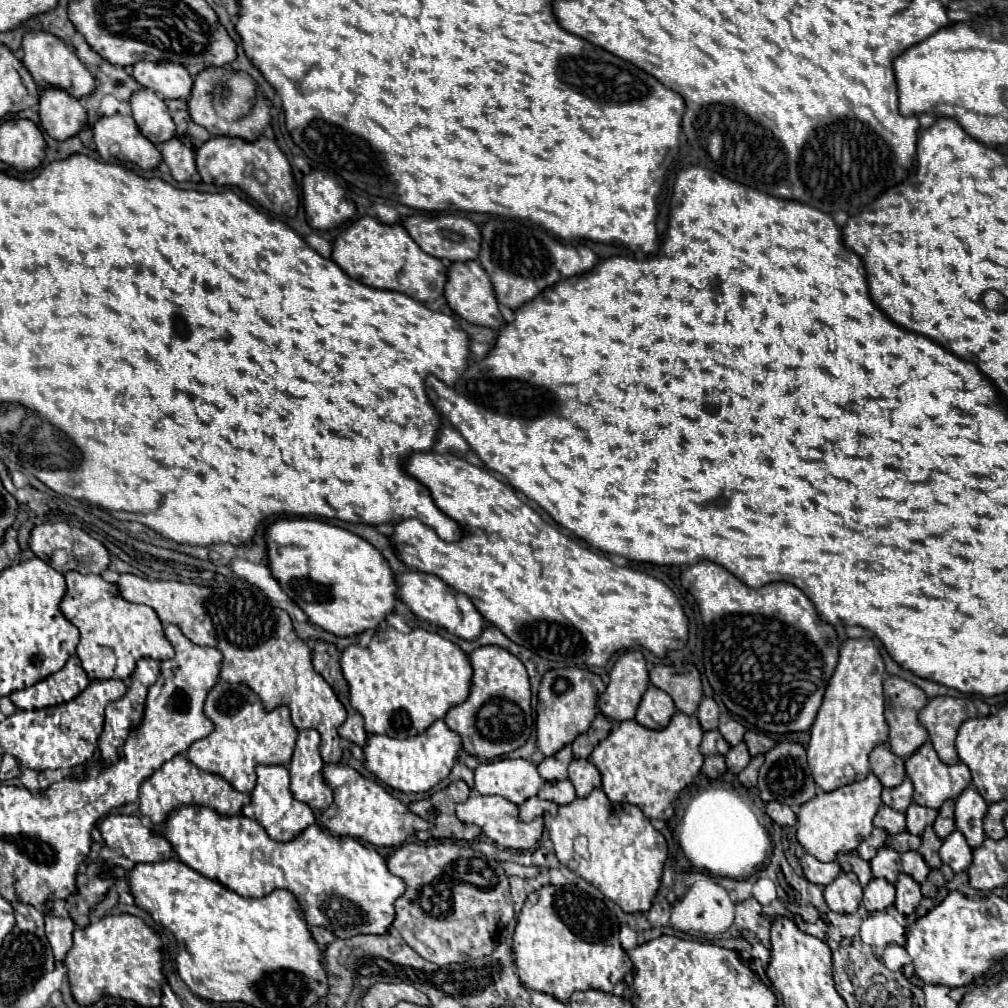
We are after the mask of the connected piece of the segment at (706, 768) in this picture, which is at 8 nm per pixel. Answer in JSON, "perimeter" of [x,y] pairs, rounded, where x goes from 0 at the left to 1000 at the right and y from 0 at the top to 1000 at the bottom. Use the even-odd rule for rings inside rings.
{"perimeter":[[[707,749],[707,751],[699,751],[699,757],[697,757],[697,763],[695,763],[705,775],[707,773],[713,773],[721,761],[719,761],[719,753],[715,749]]]}

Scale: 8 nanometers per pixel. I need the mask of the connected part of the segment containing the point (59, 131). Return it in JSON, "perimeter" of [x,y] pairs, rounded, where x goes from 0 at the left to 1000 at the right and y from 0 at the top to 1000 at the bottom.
{"perimeter":[[[53,86],[41,90],[39,116],[47,134],[57,140],[64,140],[88,124],[82,104],[68,92]]]}

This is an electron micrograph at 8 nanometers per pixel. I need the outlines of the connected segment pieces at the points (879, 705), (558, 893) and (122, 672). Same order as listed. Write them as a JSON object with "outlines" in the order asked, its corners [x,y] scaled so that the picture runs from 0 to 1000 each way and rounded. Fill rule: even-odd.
{"outlines":[[[[858,632],[840,634],[834,642],[830,664],[828,664],[828,668],[820,680],[816,699],[814,699],[811,713],[803,725],[805,735],[801,741],[801,757],[803,757],[803,763],[805,763],[809,777],[816,785],[822,787],[822,785],[828,785],[828,783],[842,779],[846,775],[856,775],[862,769],[862,747],[870,739],[880,737],[882,721],[880,721],[880,715],[876,709],[876,703],[878,703],[876,674],[878,674],[878,660],[876,660],[876,654],[874,654],[868,638],[864,634],[858,634]]],[[[541,878],[521,892],[521,898],[513,912],[513,920],[509,924],[509,945],[517,977],[527,983],[543,985],[559,995],[563,995],[566,985],[570,983],[594,981],[606,985],[610,975],[618,973],[618,969],[628,961],[624,947],[618,943],[614,936],[612,910],[602,902],[602,898],[596,892],[586,890],[584,886],[576,884],[570,878],[563,880]]],[[[78,566],[64,568],[66,586],[59,598],[59,604],[66,616],[70,616],[78,628],[76,654],[86,668],[88,676],[92,674],[118,674],[128,676],[134,658],[140,652],[150,652],[164,656],[172,652],[172,642],[162,630],[162,620],[156,608],[146,600],[128,598],[114,588],[114,580],[100,574],[100,570],[80,570]]]]}

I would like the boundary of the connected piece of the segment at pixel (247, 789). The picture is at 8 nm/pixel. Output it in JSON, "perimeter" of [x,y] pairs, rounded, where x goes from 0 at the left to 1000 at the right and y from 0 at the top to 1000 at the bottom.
{"perimeter":[[[215,676],[203,693],[201,705],[213,719],[211,727],[191,737],[186,745],[186,753],[199,765],[221,771],[237,787],[249,787],[255,759],[287,759],[295,723],[289,717],[285,701],[263,705],[259,693],[245,680]]]}

